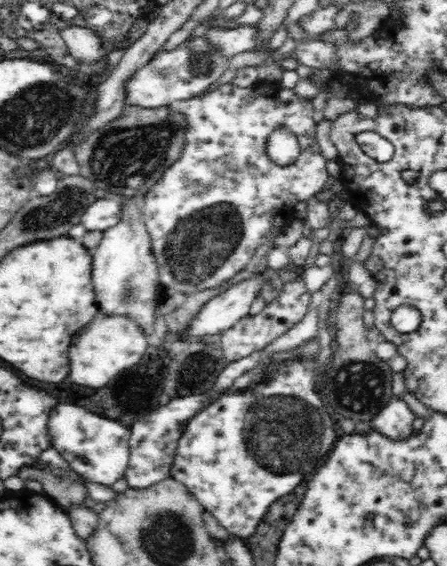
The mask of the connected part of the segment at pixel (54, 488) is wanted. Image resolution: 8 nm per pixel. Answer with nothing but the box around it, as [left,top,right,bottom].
[17,466,89,511]

